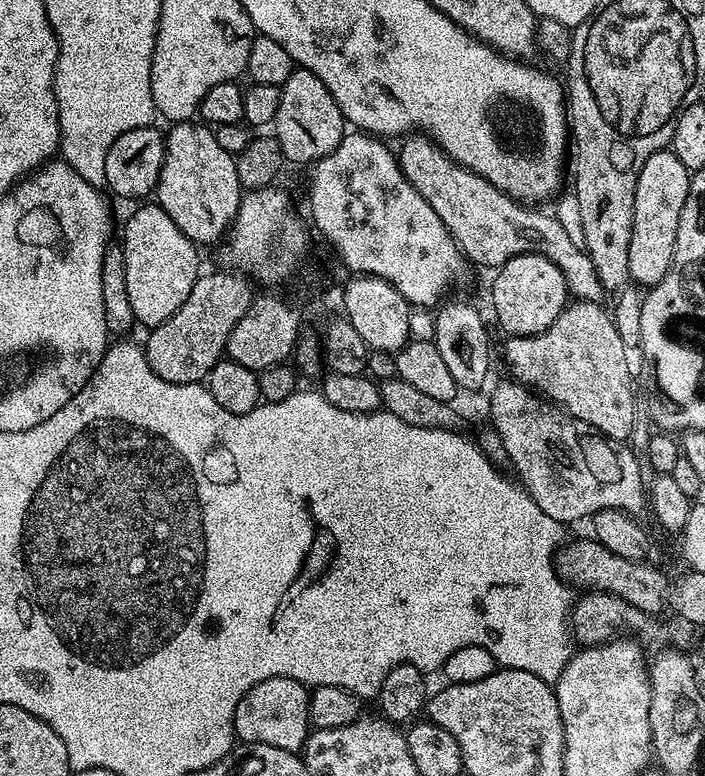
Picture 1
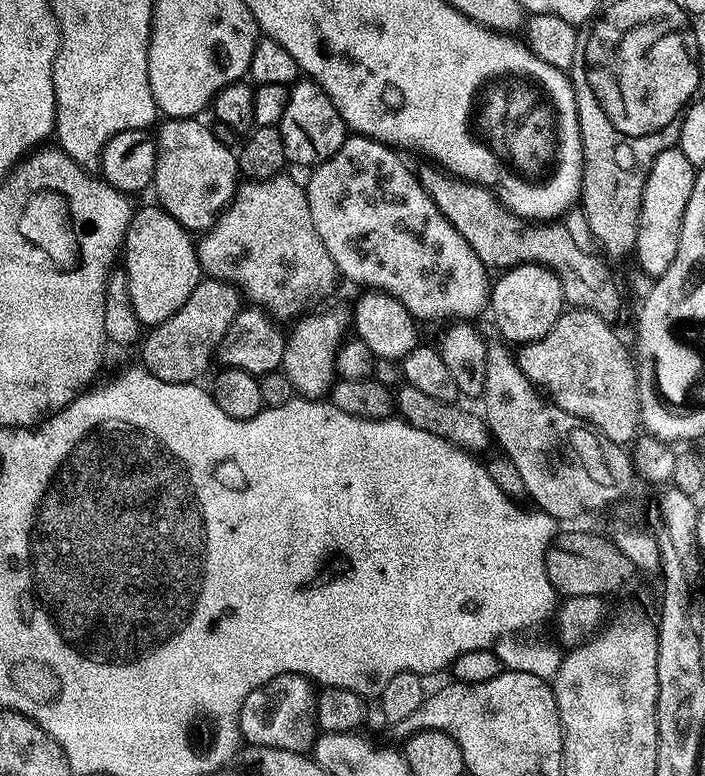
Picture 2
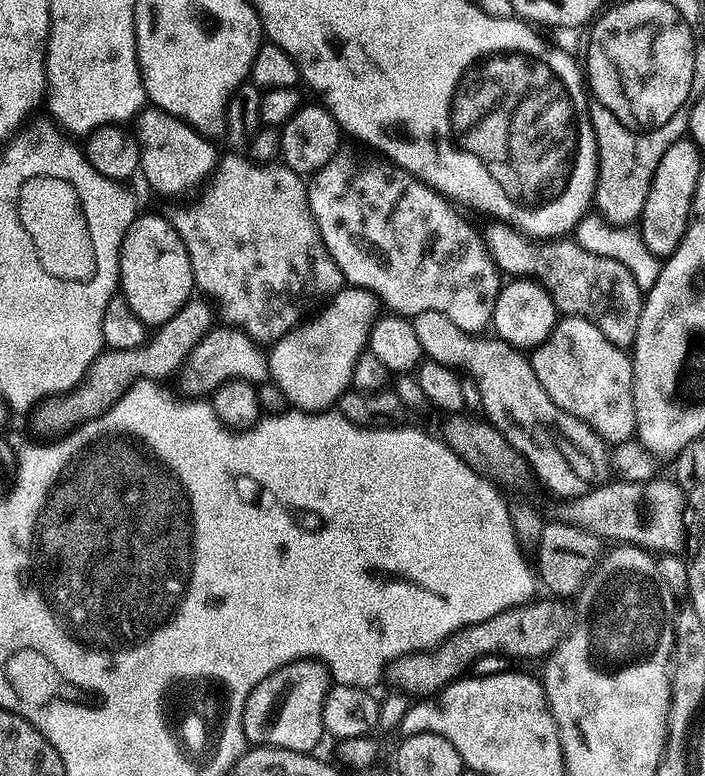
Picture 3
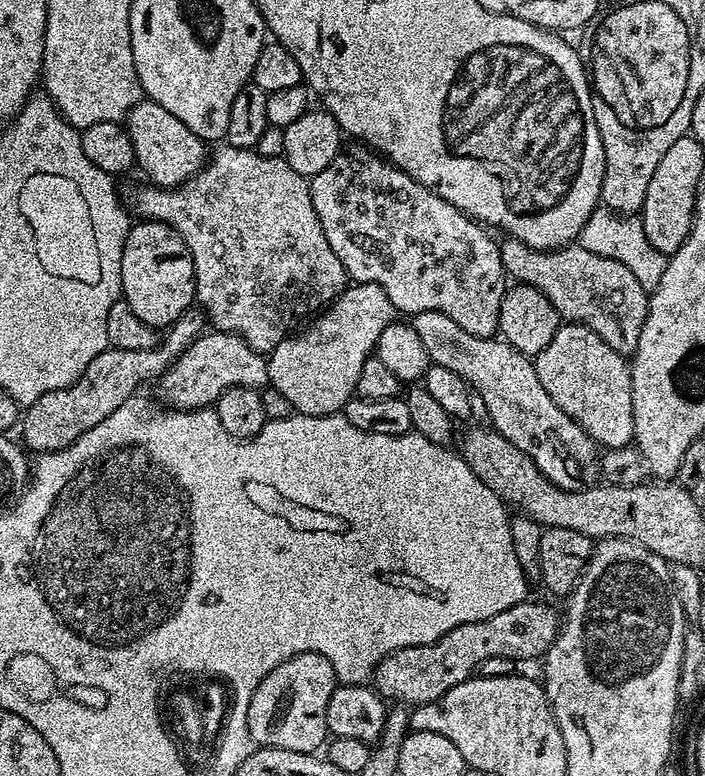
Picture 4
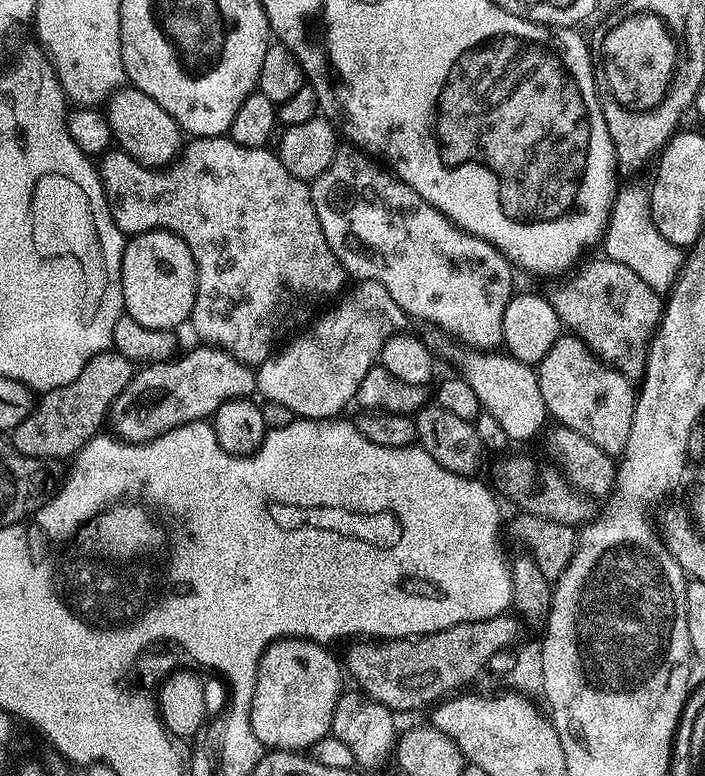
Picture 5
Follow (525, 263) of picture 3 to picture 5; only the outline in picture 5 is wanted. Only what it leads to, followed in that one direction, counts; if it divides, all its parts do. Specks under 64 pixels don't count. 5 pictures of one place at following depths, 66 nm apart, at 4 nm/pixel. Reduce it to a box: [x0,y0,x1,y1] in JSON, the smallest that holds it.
[546,258,665,382]

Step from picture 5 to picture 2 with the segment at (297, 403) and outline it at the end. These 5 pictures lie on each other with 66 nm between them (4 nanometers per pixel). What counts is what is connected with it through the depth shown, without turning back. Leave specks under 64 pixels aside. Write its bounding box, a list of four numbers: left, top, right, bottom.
[281,306,350,399]

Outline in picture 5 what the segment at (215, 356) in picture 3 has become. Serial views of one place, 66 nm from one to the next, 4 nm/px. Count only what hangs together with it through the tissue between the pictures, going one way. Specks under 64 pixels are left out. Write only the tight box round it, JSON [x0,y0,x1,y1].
[110,346,256,444]

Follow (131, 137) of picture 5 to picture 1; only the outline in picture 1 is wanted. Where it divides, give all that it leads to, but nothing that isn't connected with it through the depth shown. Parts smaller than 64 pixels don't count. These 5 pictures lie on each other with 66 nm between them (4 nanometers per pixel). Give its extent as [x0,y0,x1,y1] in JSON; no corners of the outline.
[154,122,242,246]

